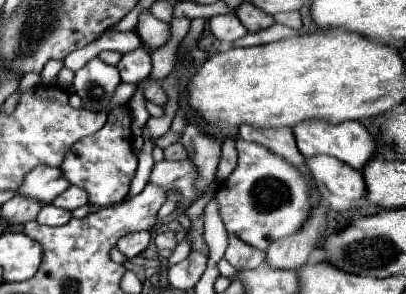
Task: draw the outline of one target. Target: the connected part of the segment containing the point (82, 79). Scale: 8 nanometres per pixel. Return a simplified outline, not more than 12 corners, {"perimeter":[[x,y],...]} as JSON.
{"perimeter":[[98,57],[76,71],[76,93],[88,111],[106,111],[118,69]]}

